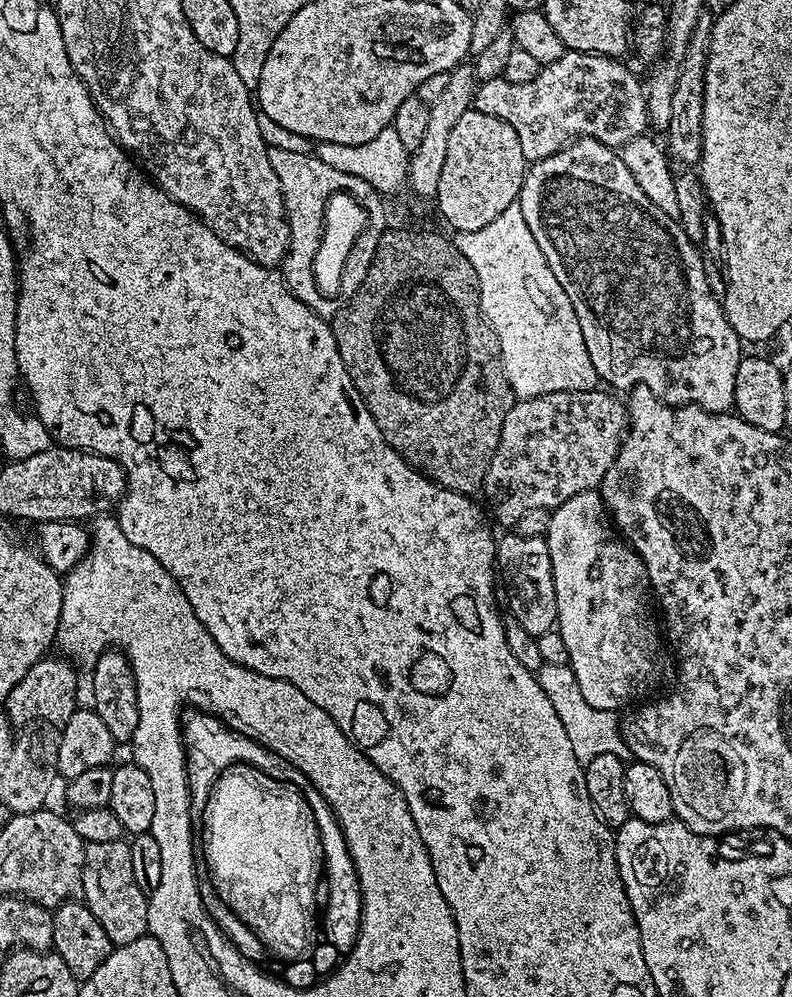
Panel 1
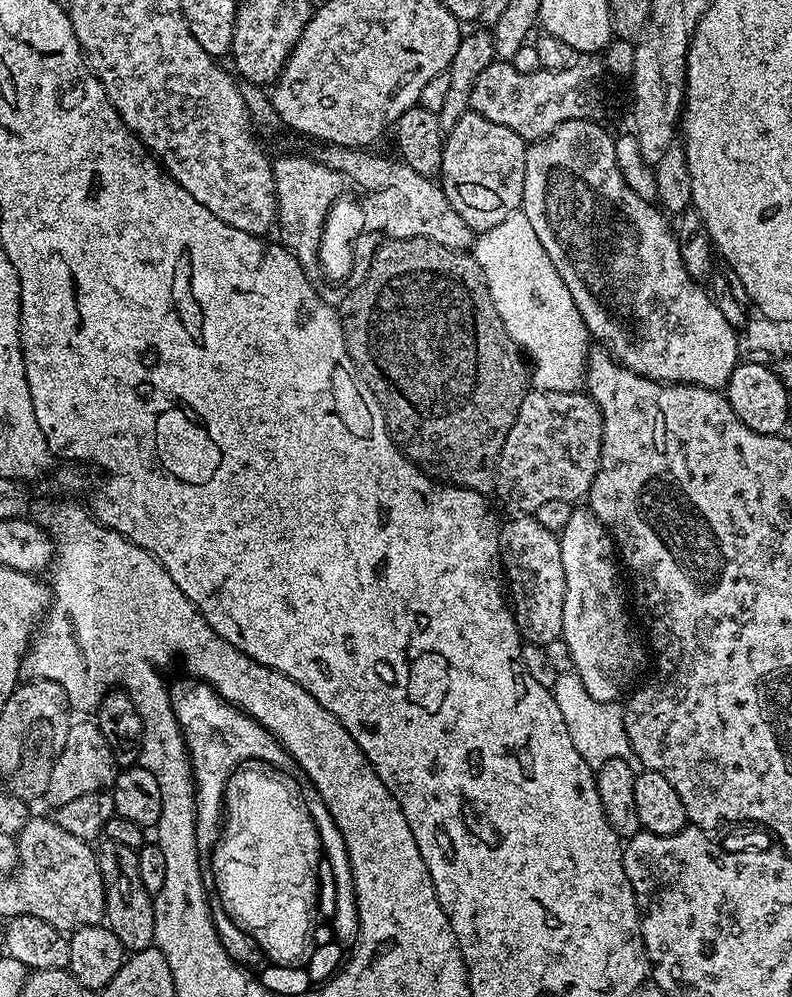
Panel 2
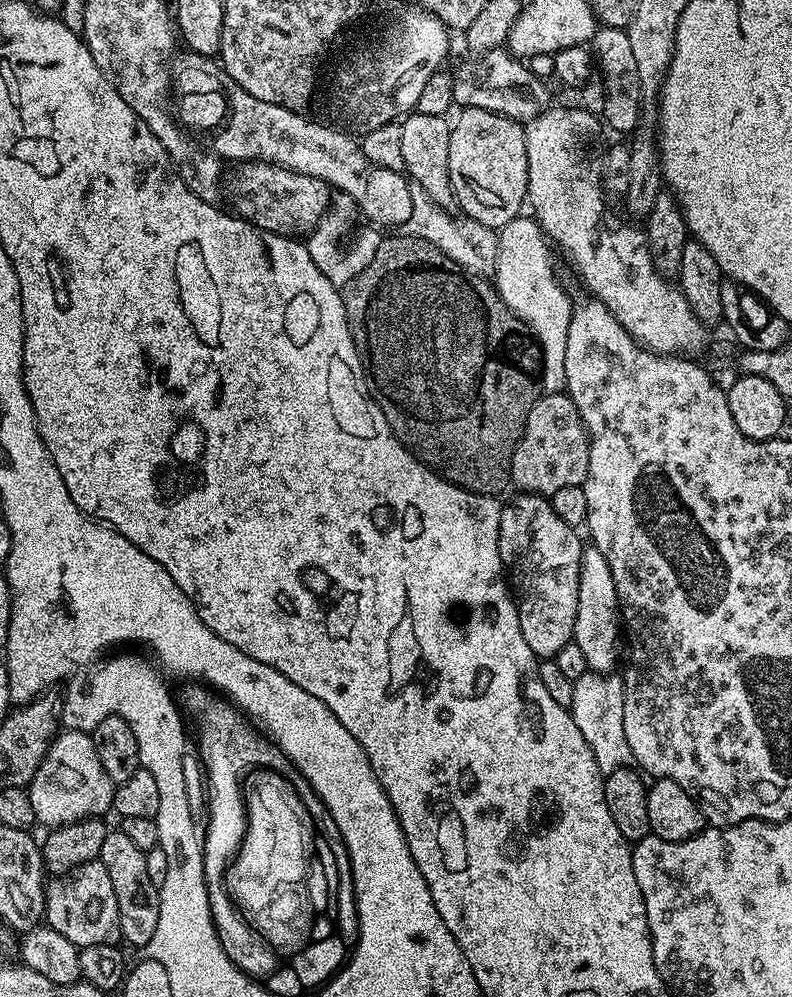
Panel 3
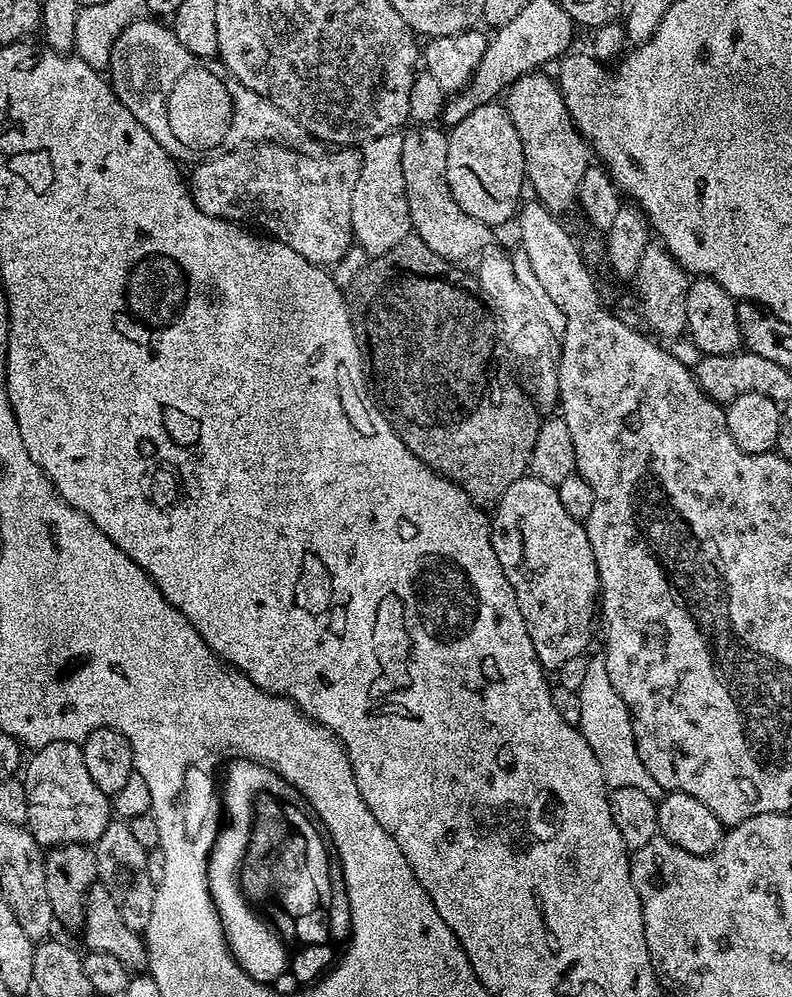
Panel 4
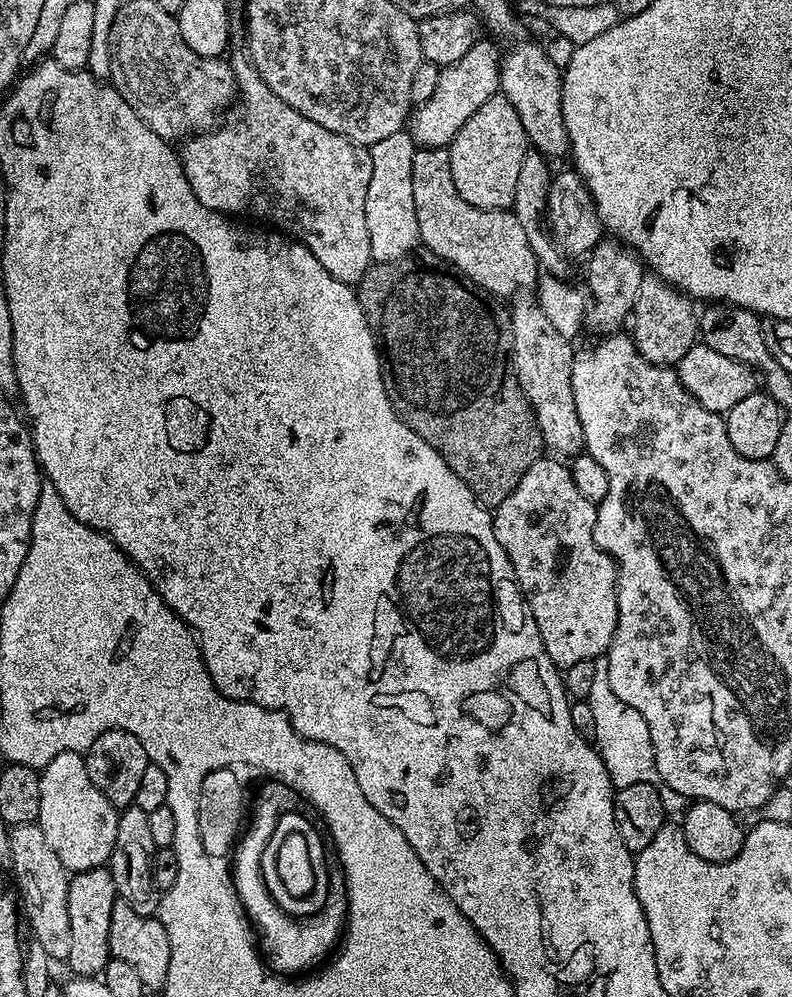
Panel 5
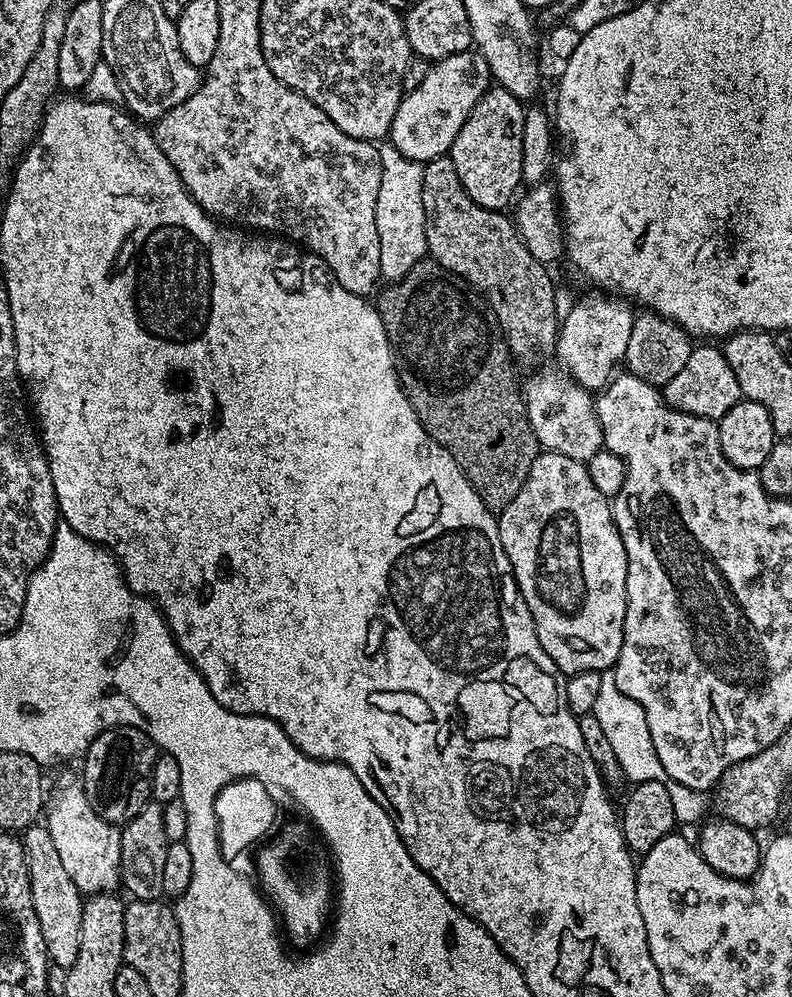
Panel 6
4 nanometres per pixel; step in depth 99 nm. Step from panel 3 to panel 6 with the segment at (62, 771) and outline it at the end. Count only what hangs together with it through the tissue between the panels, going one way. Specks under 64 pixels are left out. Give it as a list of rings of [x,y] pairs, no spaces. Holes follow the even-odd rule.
[[[79,779],[66,781],[57,790],[56,796],[52,809],[51,804],[47,809],[46,826],[50,830],[50,838],[54,838],[54,846],[66,874],[74,878],[74,886],[78,886],[81,894],[99,894],[119,889],[120,828],[103,820],[94,806],[90,806]]]

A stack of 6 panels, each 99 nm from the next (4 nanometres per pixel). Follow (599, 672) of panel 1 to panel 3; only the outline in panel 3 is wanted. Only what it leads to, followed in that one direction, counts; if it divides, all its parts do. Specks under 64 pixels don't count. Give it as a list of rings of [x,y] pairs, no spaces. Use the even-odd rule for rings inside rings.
[[[594,546],[585,547],[580,559],[580,577],[578,578],[578,618],[574,618],[574,634],[572,639],[582,650],[589,669],[594,672],[611,673],[616,659],[622,656],[622,621],[620,618],[620,599],[614,586],[614,574],[610,574],[610,566],[606,558]]]

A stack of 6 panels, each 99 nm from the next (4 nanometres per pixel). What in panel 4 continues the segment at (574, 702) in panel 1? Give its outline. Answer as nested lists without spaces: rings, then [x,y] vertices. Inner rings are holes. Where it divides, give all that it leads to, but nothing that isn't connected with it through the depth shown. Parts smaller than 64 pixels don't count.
[[[593,655],[590,659],[590,670],[586,674],[586,682],[578,689],[581,696],[581,710],[578,713],[578,727],[584,733],[586,742],[594,750],[604,771],[604,781],[609,789],[634,786],[638,790],[656,794],[661,791],[658,782],[644,765],[640,750],[636,742],[636,730],[632,713],[628,711],[628,704],[618,694],[614,682],[610,678],[607,659],[603,655]]]

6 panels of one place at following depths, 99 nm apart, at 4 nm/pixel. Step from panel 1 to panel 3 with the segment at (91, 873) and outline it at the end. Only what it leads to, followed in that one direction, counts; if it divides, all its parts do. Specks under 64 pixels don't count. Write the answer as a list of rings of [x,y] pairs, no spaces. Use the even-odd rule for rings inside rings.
[[[109,830],[106,842],[102,842],[98,858],[110,873],[110,883],[114,885],[114,895],[118,897],[120,935],[123,943],[133,944],[140,950],[147,949],[150,938],[154,938],[154,930],[158,930],[160,890],[158,885],[150,882],[150,874],[146,870],[146,853],[138,850],[138,846],[134,846],[134,841],[126,838],[124,832]]]

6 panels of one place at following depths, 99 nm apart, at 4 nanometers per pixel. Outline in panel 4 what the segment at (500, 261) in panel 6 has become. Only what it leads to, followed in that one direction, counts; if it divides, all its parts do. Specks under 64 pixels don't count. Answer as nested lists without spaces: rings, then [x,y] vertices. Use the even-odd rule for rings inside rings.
[[[412,126],[404,132],[404,141],[402,142],[402,172],[406,182],[406,198],[408,199],[408,209],[412,219],[412,227],[415,235],[430,246],[440,256],[446,257],[453,262],[464,262],[468,255],[479,253],[482,247],[480,240],[480,231],[482,225],[479,220],[475,220],[452,196],[448,189],[448,132],[440,126]]]

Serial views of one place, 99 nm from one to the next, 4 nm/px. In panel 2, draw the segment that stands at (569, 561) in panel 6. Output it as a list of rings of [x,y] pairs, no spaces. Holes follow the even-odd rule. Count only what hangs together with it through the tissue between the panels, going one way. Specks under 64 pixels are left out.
[[[516,514],[512,518],[500,525],[500,563],[514,605],[516,625],[527,643],[549,644],[564,635],[562,606],[566,602],[566,574],[562,568],[560,537],[542,526],[535,515]]]

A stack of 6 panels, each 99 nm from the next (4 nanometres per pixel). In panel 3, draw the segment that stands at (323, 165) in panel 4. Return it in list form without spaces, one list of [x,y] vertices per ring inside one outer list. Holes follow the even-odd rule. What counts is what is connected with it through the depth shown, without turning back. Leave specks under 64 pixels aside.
[[[250,160],[241,163],[237,168],[240,169],[233,174],[232,181],[229,184],[227,181],[226,196],[232,199],[233,206],[231,205],[231,207],[234,209],[235,215],[264,232],[273,232],[279,236],[293,238],[307,237],[318,226],[318,222],[324,217],[324,212],[332,202],[333,193],[330,191],[329,185],[313,176],[298,174],[289,168],[268,164],[265,160]]]

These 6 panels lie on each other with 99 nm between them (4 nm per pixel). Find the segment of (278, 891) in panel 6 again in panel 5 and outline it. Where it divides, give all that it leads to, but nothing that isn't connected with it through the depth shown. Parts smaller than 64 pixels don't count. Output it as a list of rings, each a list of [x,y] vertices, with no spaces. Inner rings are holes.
[[[269,779],[264,783],[268,784],[261,786],[260,793],[256,796],[256,805],[251,805],[250,819],[239,837],[234,852],[236,861],[230,868],[230,875],[236,892],[240,895],[240,904],[258,937],[258,947],[265,965],[277,976],[292,978],[295,977],[295,972],[307,973],[315,969],[315,964],[332,947],[335,949],[341,943],[348,922],[348,883],[339,856],[332,854],[328,856],[328,897],[320,912],[315,916],[297,918],[276,905],[262,874],[262,852],[266,850],[266,842],[270,842],[281,814],[301,811],[302,801],[300,795],[281,780]]]

